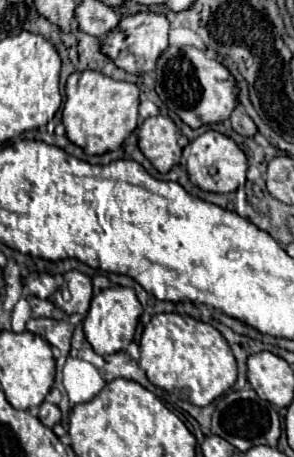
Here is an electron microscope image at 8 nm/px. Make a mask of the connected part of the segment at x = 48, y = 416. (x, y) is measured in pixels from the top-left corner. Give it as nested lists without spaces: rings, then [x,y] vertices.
[[[45,401],[45,403],[39,407],[39,419],[41,419],[43,425],[53,427],[55,423],[59,423],[59,419],[61,419],[61,411],[59,411],[57,405]]]

